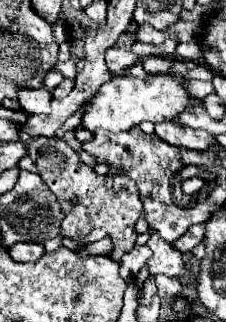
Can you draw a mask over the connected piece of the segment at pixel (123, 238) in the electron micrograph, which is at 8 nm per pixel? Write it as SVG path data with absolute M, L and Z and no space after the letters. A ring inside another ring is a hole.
M47 137L35 139L29 145L29 157L35 161L43 183L53 191L53 195L59 199L63 207L63 215L67 221L59 229L61 235L71 239L83 239L83 235L91 233L97 227L103 227L113 241L113 249L109 257L121 263L121 257L127 251L131 251L137 241L135 223L141 217L141 199L135 183L131 183L131 179L123 175L115 175L115 177L95 175L95 171L89 165L85 165L63 139L47 139ZM73 199L77 199L75 205L71 203Z

